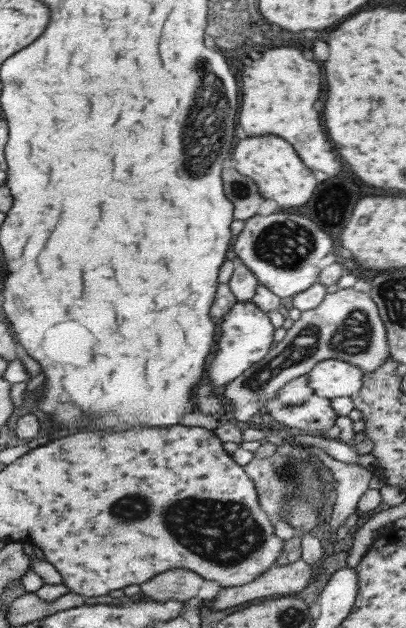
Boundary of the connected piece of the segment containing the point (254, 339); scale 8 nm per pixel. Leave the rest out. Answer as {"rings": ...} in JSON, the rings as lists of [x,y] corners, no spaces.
{"rings":[[[250,301],[235,302],[232,308],[224,316],[221,316],[219,335],[217,335],[216,341],[217,351],[212,351],[213,359],[208,365],[206,377],[209,378],[213,388],[229,384],[265,357],[275,344],[273,330],[267,315],[256,304]]]}

